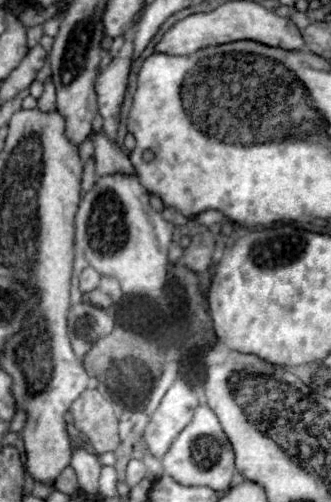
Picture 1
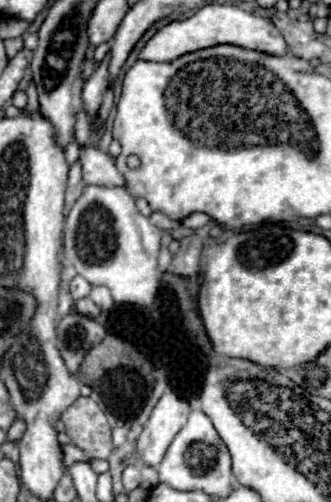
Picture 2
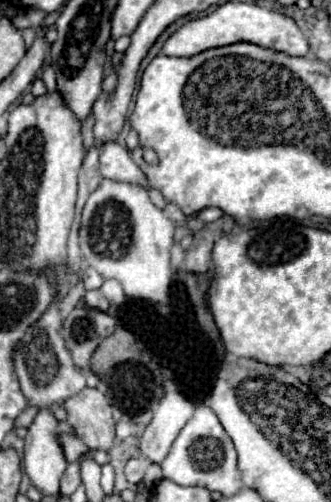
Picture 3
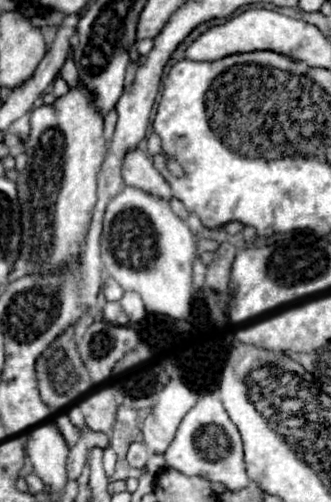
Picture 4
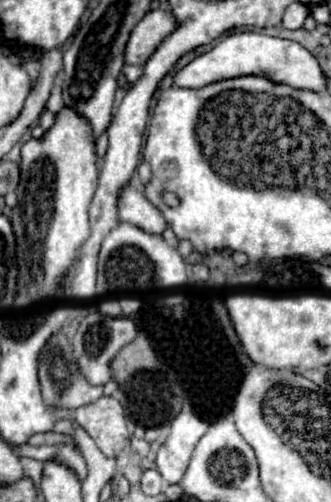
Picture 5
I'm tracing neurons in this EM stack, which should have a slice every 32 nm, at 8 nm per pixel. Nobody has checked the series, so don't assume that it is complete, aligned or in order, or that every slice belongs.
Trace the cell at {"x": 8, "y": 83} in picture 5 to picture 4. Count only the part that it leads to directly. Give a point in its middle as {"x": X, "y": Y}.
{"x": 20, "y": 49}

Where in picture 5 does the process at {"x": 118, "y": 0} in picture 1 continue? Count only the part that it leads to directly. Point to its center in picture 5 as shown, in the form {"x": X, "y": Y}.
{"x": 157, "y": 25}

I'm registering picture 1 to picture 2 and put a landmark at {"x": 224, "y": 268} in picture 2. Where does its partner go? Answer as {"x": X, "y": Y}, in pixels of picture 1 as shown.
{"x": 235, "y": 264}

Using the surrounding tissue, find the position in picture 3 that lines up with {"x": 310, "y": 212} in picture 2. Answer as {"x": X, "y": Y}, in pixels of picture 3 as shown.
{"x": 323, "y": 212}

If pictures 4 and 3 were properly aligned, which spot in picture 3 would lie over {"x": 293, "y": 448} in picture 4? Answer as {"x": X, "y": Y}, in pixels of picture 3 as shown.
{"x": 288, "y": 456}

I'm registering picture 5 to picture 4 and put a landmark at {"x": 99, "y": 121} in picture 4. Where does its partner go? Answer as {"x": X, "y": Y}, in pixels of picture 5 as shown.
{"x": 88, "y": 152}

